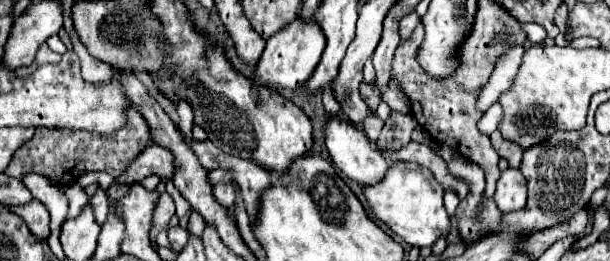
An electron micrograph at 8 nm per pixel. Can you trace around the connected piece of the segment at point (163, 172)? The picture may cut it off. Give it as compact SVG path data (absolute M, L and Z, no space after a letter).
M153 144L145 148L145 154L141 154L141 158L135 158L129 164L129 170L125 170L123 176L117 178L117 182L125 182L125 184L133 184L137 180L143 180L147 176L159 176L159 178L171 178L175 172L177 164L175 164L175 156L169 148Z

